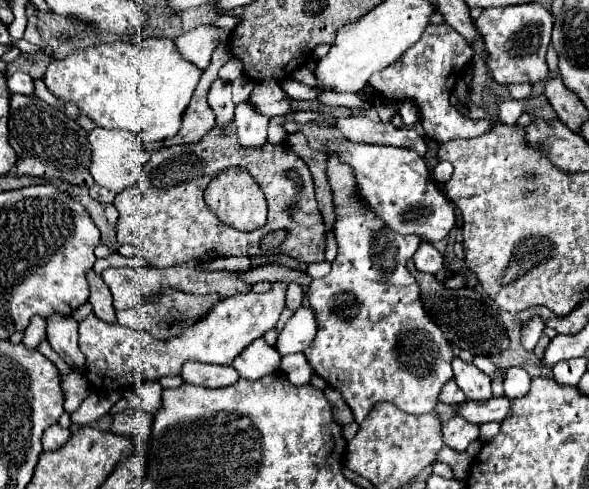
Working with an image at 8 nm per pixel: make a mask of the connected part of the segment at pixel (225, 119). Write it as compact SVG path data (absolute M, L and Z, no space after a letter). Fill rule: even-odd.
M215 79L209 87L207 103L217 117L217 125L227 125L233 119L233 101L231 101L231 83L225 79Z

